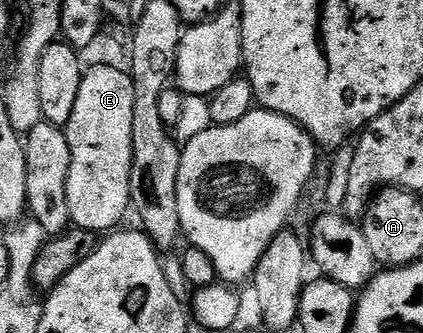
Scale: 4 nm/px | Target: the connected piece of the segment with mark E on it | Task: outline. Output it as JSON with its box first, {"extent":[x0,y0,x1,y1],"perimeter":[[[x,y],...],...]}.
{"extent":[64,66,133,234],"perimeter":[[[111,66],[86,68],[82,73],[80,94],[76,94],[76,106],[72,118],[64,126],[70,147],[70,169],[68,170],[68,210],[73,227],[109,234],[119,227],[118,224],[131,211],[130,179],[133,162],[133,78],[131,74],[121,73]]]}

